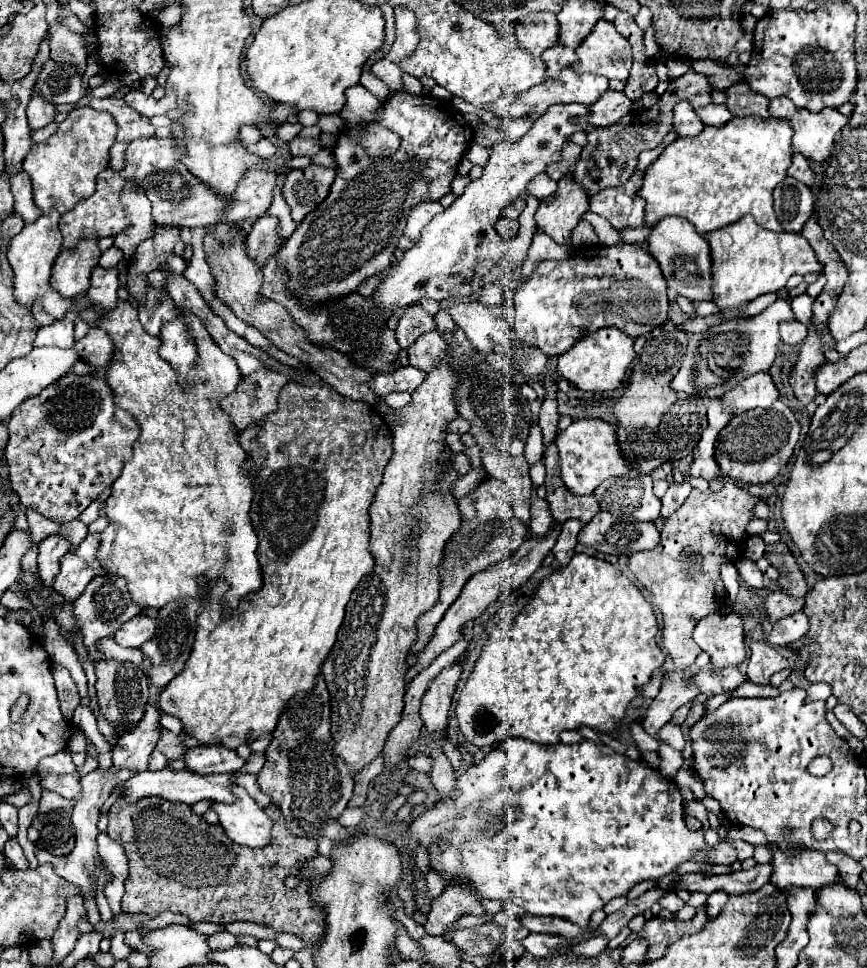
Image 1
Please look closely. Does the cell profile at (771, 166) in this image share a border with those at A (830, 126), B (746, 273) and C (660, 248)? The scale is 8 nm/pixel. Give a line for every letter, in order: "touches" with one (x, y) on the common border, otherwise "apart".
A: touches (789, 125)
B: touches (740, 219)
C: touches (682, 218)

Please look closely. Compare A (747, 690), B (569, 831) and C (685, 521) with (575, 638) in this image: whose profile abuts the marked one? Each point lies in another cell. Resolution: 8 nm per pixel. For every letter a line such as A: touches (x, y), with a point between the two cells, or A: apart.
A: apart
B: touches (531, 741)
C: touches (651, 605)

